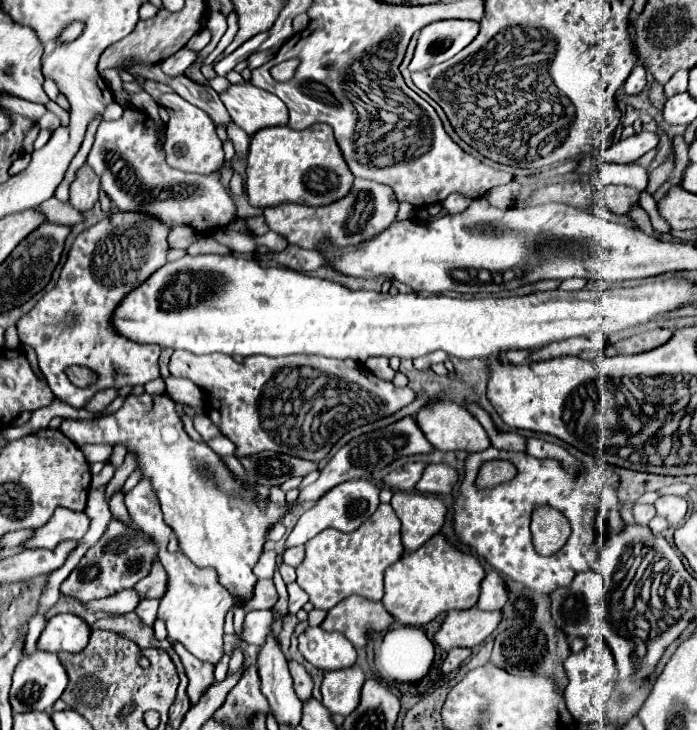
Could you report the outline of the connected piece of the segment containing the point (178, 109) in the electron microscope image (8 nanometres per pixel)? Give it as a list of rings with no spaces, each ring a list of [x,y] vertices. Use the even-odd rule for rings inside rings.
[[[164,93],[160,97],[160,105],[170,113],[170,121],[166,123],[166,163],[174,169],[188,171],[188,173],[200,173],[200,175],[212,175],[224,165],[224,149],[222,141],[216,135],[214,123],[208,119],[208,115],[194,107],[192,103],[184,101],[176,93]]]

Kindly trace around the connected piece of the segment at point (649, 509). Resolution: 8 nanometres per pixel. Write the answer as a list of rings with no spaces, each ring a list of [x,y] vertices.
[[[636,503],[632,507],[632,517],[634,517],[634,523],[636,525],[648,525],[648,521],[656,515],[654,511],[654,505],[642,505],[642,503]]]

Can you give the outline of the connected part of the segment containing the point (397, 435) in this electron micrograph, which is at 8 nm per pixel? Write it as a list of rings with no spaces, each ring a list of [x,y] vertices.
[[[412,415],[388,425],[388,427],[382,427],[382,429],[376,429],[372,433],[366,433],[366,435],[360,435],[352,441],[348,441],[330,461],[328,465],[320,471],[320,477],[308,485],[306,489],[300,491],[300,497],[296,503],[300,501],[316,501],[320,499],[326,491],[330,491],[334,485],[338,483],[344,483],[344,481],[350,481],[350,479],[368,479],[370,473],[374,471],[380,471],[384,469],[386,465],[390,465],[392,461],[400,459],[400,457],[408,457],[408,455],[422,455],[422,453],[432,453],[434,451],[434,445],[430,441],[426,441],[424,433],[420,431],[420,427],[416,425],[416,419]]]

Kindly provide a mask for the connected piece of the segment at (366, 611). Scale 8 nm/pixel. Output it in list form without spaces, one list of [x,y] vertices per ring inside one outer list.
[[[350,595],[328,611],[328,617],[320,627],[344,633],[354,647],[364,647],[368,633],[384,631],[392,621],[392,615],[382,607],[382,603]]]

